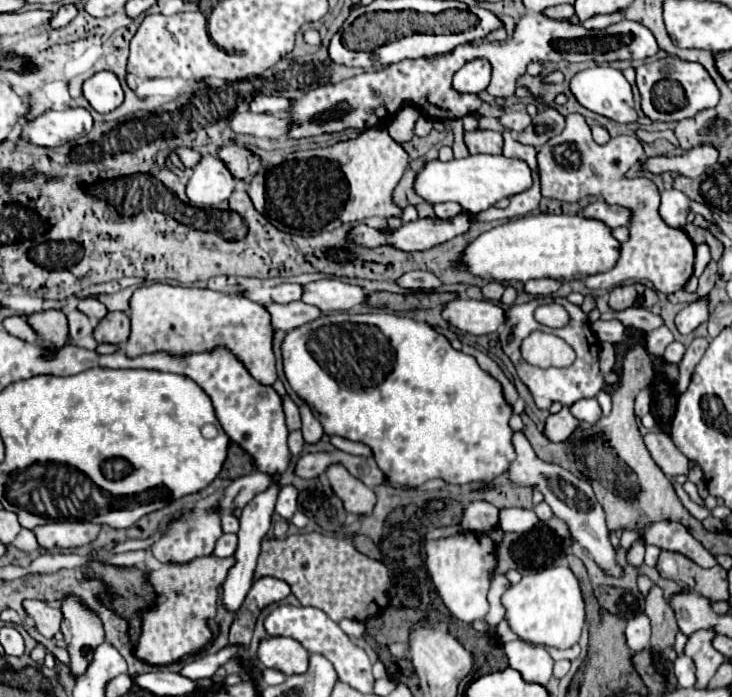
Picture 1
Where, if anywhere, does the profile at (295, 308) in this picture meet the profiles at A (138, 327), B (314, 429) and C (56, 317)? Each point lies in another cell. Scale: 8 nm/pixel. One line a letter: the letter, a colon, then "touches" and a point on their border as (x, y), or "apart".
A: touches (269, 317)
B: apart
C: apart

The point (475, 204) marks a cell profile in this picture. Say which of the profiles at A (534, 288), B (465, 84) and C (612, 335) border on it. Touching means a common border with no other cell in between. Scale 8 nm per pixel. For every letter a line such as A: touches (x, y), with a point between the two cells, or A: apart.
A: apart
B: apart
C: apart

